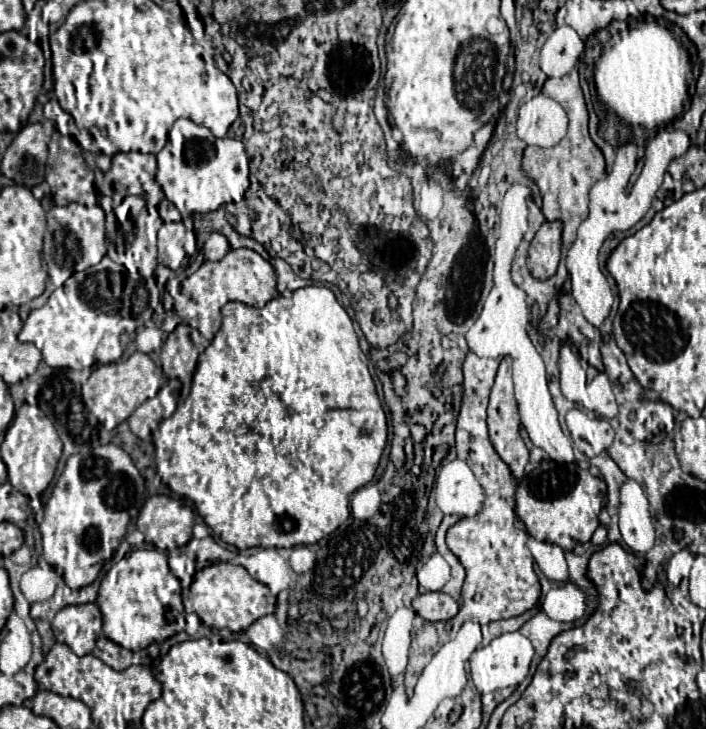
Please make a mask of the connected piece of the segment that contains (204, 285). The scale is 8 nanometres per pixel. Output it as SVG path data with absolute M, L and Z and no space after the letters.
M229 250L219 262L205 260L197 272L181 282L181 296L175 300L175 314L181 318L181 322L187 320L189 326L197 328L201 335L211 341L221 326L221 308L227 302L237 300L247 306L263 308L273 298L277 290L275 286L277 276L269 260L259 256L255 250Z

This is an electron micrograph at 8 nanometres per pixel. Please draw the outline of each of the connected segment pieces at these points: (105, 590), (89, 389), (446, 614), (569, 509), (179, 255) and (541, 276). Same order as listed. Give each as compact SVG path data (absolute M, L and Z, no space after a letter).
M133 550L114 563L99 586L97 606L103 614L103 634L127 650L143 650L149 644L161 644L185 628L185 610L181 602L181 584L167 566L167 556L159 550Z
M135 352L125 362L105 364L93 370L89 380L83 384L81 398L84 406L107 430L113 430L121 422L125 422L131 412L141 406L147 399L156 396L165 382L162 369L147 354Z
M425 592L413 600L413 610L429 622L439 622L451 620L459 612L459 606L445 592Z
M543 460L531 472L527 472L523 480L519 480L515 514L525 524L527 534L535 540L557 544L563 550L573 550L577 544L589 542L599 526L597 516L603 508L605 492L605 482L593 476L589 470L579 468L575 462L559 464Z
M169 222L161 226L158 231L158 263L169 266L171 270L177 270L186 266L189 259L198 251L196 233L192 229L187 229L182 222Z
M545 222L531 242L527 268L537 280L547 280L557 272L561 230L563 230L561 222Z

